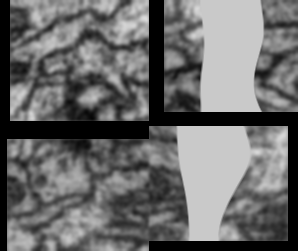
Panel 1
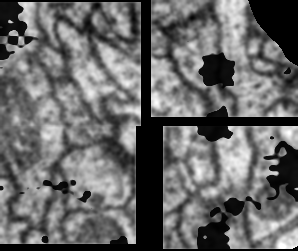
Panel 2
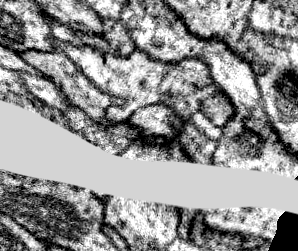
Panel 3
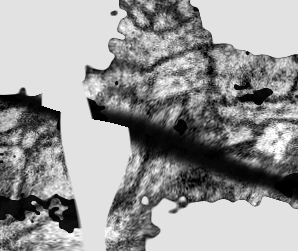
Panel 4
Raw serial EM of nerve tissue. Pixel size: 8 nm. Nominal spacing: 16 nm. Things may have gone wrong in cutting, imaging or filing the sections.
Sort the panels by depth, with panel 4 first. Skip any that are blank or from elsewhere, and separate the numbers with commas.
4, 1, 2, 3

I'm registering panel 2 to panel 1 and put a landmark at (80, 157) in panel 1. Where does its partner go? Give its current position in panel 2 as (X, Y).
(97, 150)

